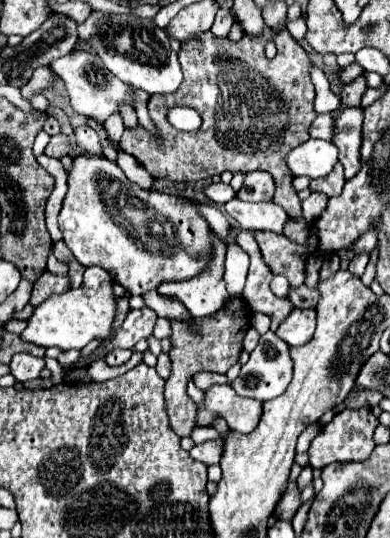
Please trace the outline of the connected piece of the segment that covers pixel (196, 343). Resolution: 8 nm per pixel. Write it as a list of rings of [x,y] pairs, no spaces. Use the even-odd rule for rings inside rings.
[[[230,297],[226,307],[222,307],[216,315],[194,319],[188,317],[188,321],[170,319],[172,327],[172,349],[170,349],[170,361],[172,361],[172,373],[166,379],[166,407],[170,415],[170,425],[174,425],[174,431],[180,437],[190,435],[194,421],[196,421],[196,405],[186,395],[186,385],[198,371],[214,371],[214,373],[226,373],[236,361],[242,351],[242,341],[252,323],[252,311],[248,309],[246,301],[242,297]],[[214,323],[214,329],[204,333],[204,329]]]

